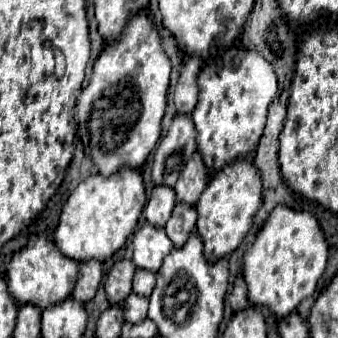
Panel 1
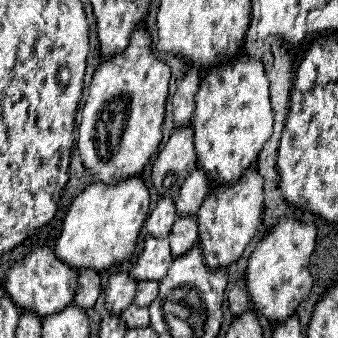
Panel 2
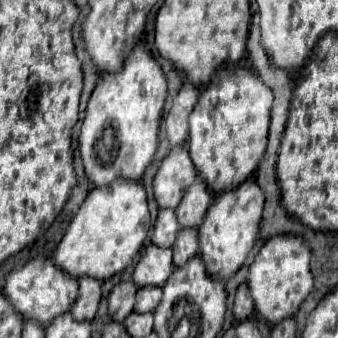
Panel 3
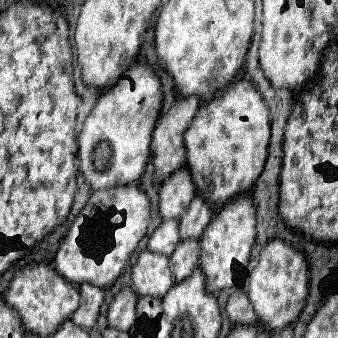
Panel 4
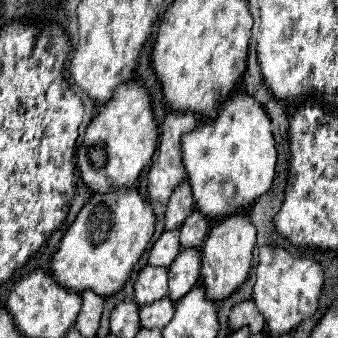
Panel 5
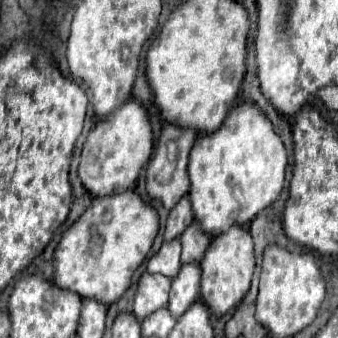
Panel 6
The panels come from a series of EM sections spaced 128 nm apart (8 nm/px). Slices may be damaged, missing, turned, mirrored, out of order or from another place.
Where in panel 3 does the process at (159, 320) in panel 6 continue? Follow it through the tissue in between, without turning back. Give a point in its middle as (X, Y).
(147, 298)

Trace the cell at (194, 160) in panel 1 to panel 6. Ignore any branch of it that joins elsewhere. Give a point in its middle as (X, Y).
(195, 242)

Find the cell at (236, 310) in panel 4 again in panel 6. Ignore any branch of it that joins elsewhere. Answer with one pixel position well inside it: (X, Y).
(244, 324)

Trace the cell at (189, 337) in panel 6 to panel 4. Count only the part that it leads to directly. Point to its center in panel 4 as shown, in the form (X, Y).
(188, 298)

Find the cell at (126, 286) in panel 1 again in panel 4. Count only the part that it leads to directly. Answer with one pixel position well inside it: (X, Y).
(122, 313)

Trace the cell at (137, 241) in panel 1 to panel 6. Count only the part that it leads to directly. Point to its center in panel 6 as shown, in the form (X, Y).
(153, 294)

